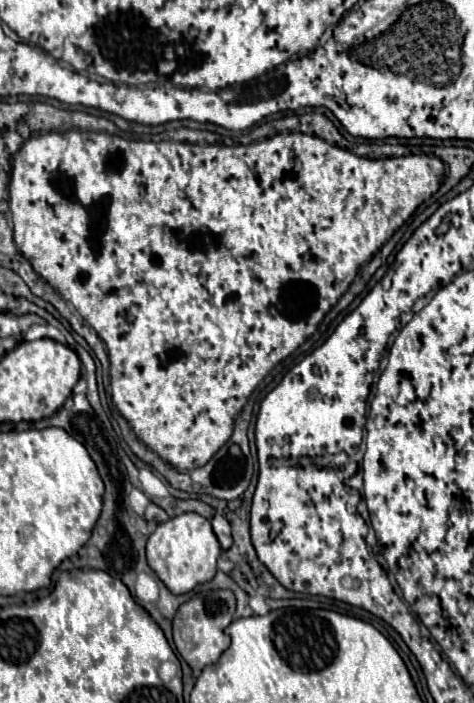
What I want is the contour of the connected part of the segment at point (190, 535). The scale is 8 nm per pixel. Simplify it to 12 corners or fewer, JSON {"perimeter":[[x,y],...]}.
{"perimeter":[[197,513],[159,523],[149,567],[175,595],[211,581],[221,545]]}

